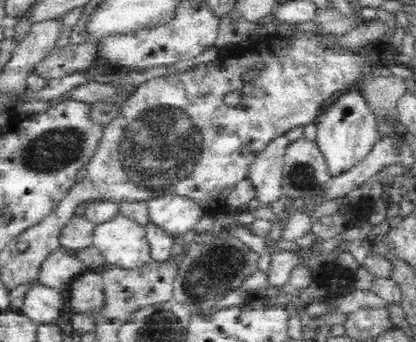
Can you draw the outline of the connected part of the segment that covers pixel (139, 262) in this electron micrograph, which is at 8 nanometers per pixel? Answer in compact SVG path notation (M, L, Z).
M120 211L94 224L93 246L117 267L140 267L151 260L145 225Z

